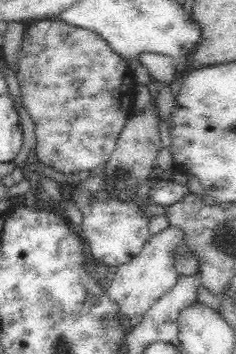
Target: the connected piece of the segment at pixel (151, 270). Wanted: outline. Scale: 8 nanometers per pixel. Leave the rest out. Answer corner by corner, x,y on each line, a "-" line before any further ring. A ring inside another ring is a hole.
168,226
157,235
149,238
142,251
134,256
128,263
117,265
112,283
107,289
109,299
118,305
119,314
130,322
132,329
136,329
146,313
154,303
161,299
174,285
182,280
172,262
172,247
182,244
184,234
180,228

